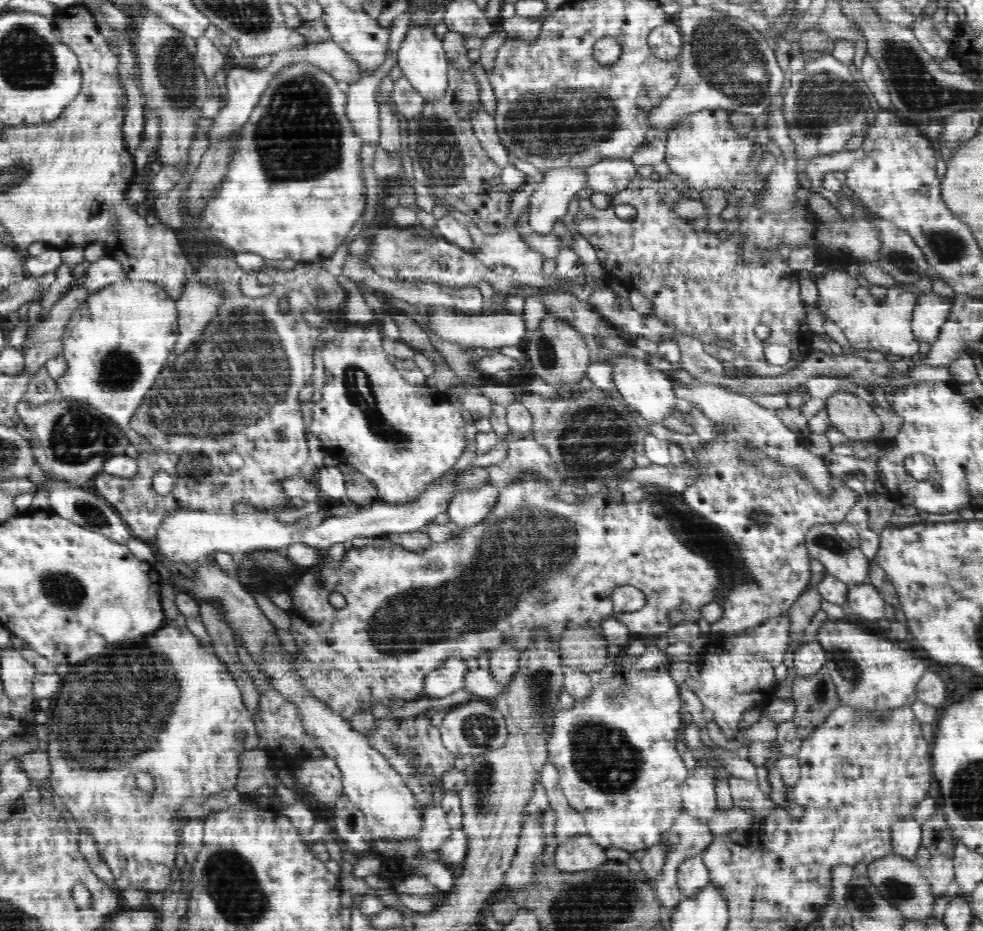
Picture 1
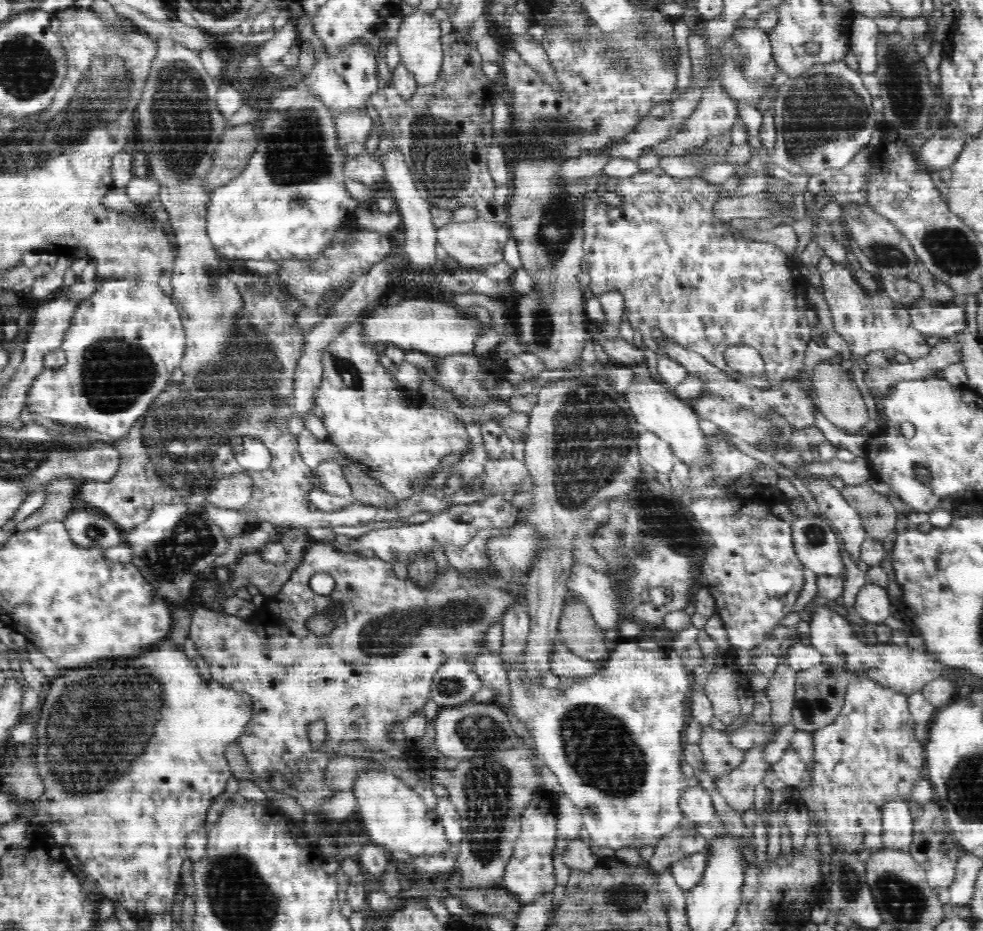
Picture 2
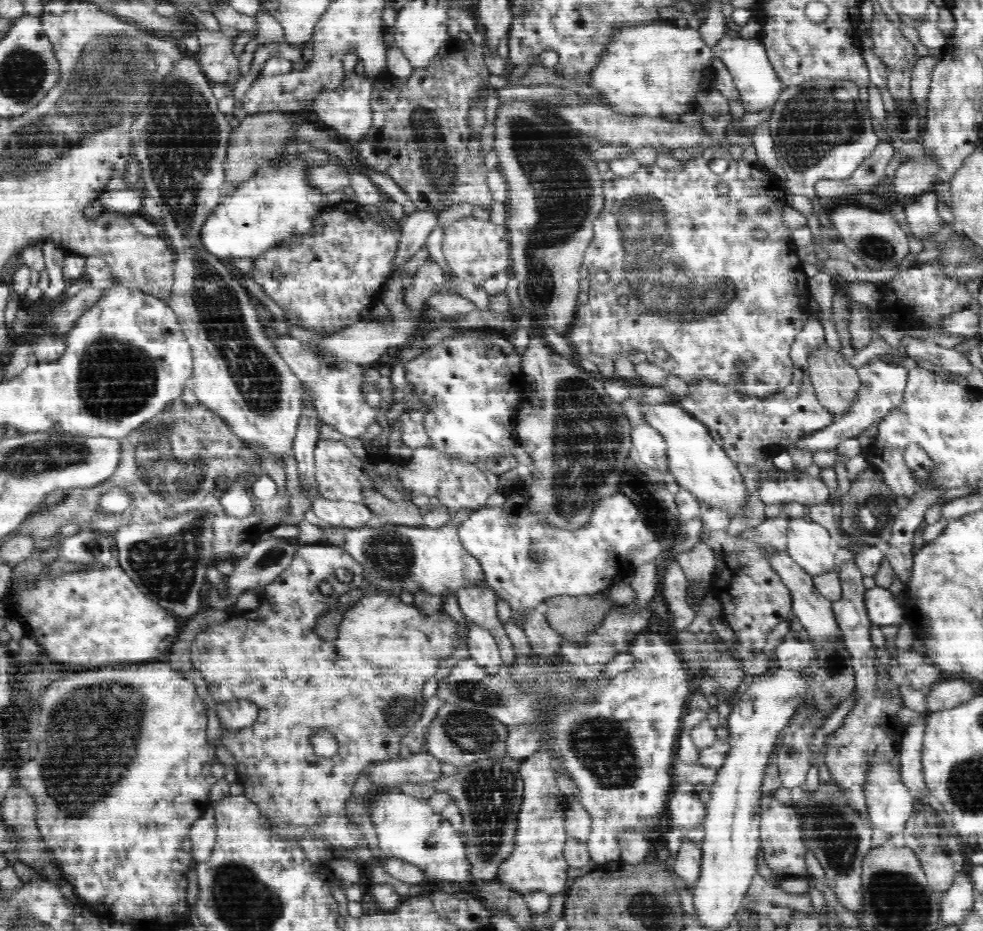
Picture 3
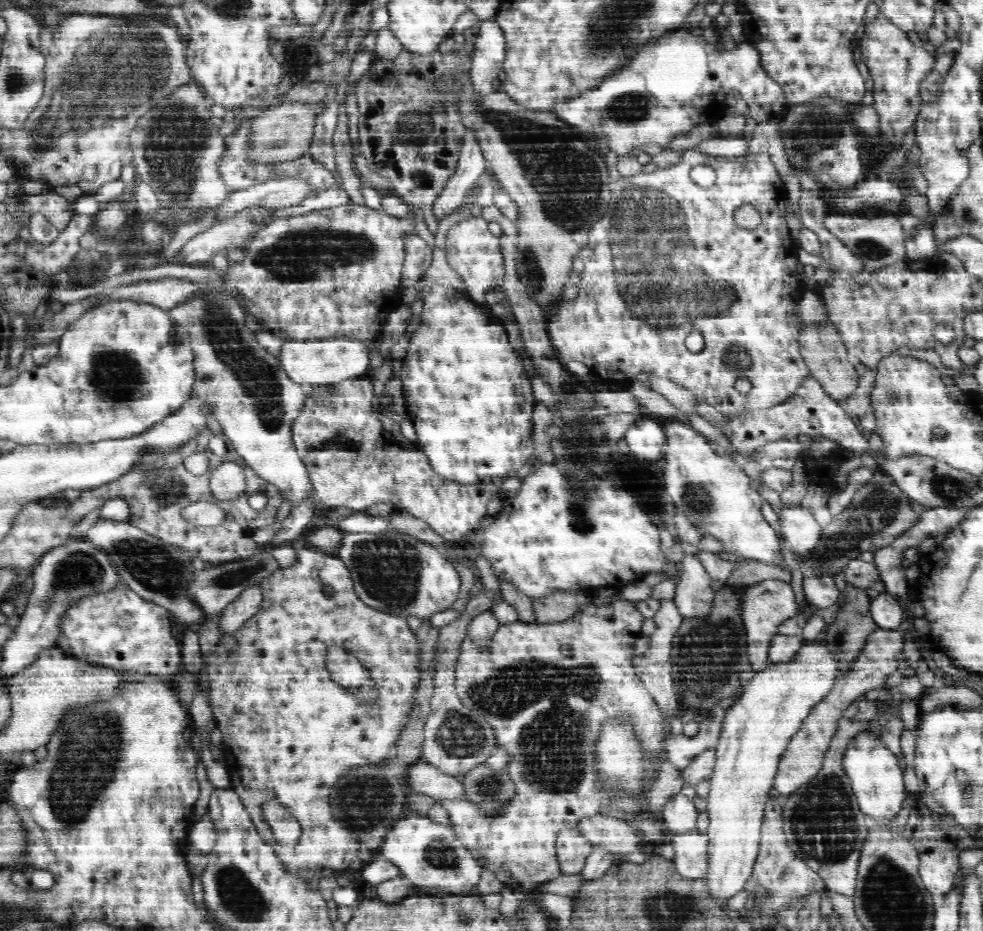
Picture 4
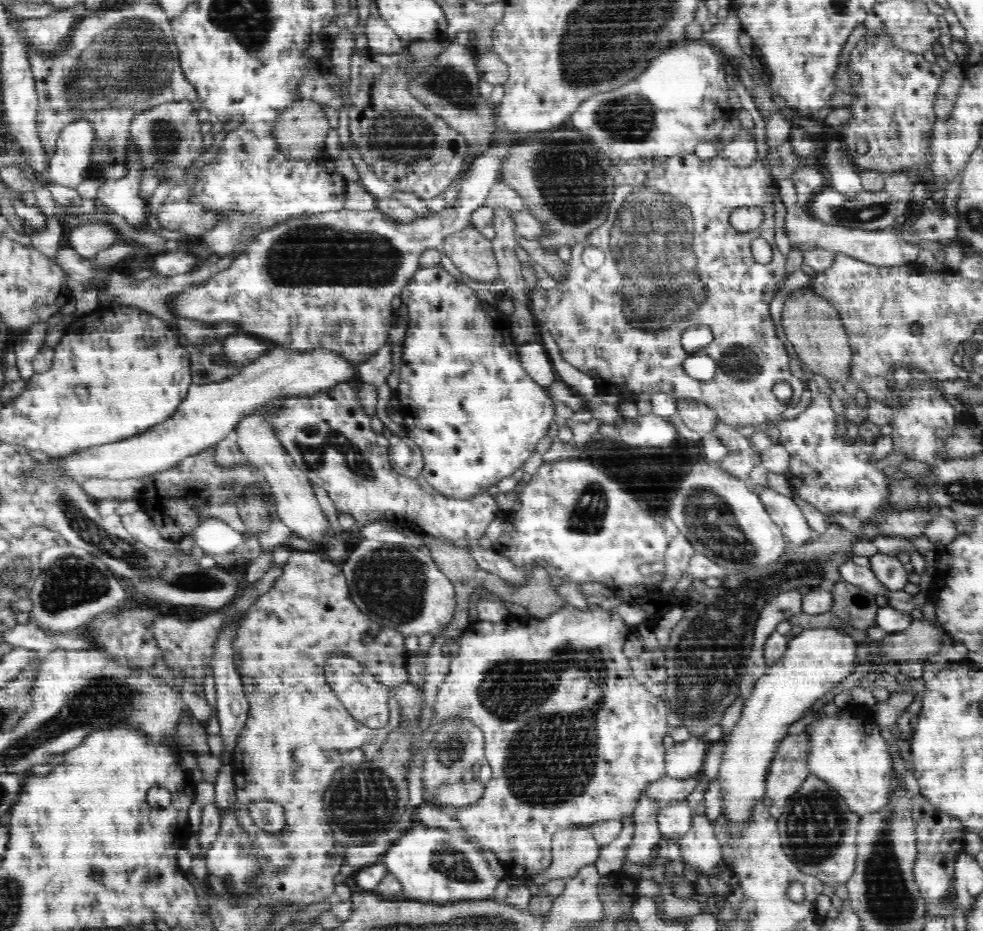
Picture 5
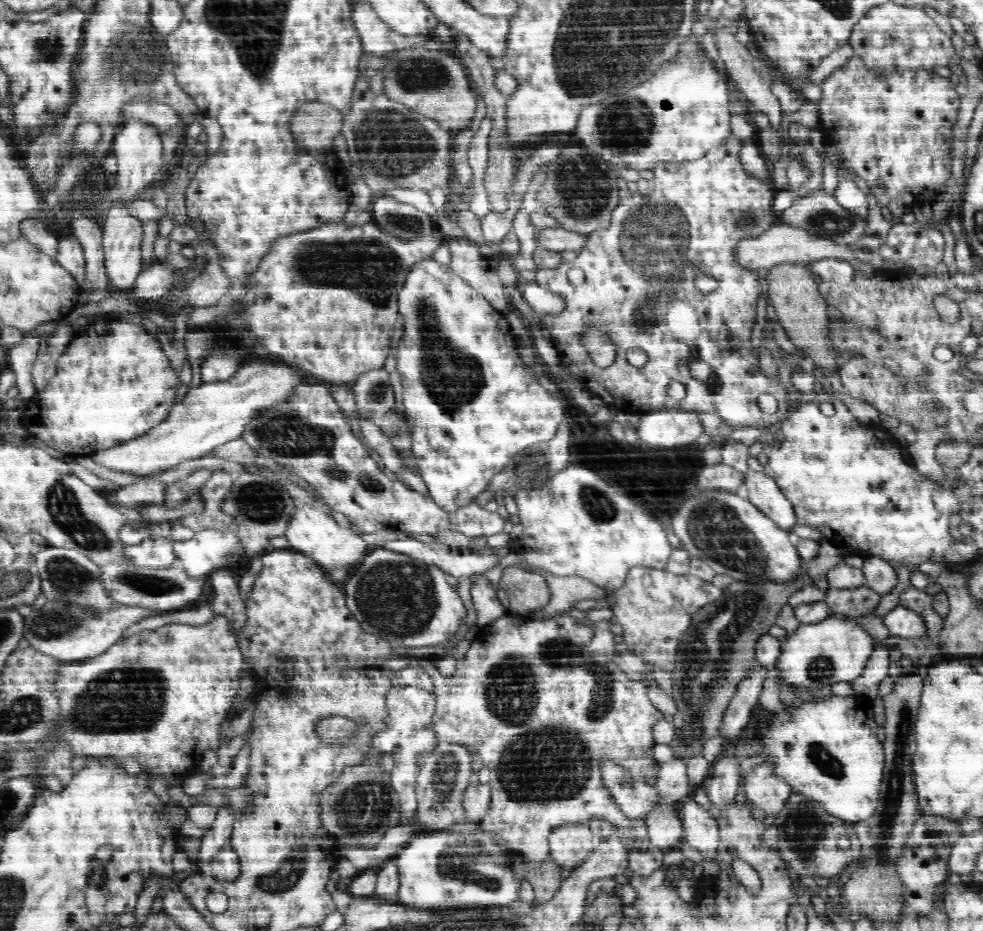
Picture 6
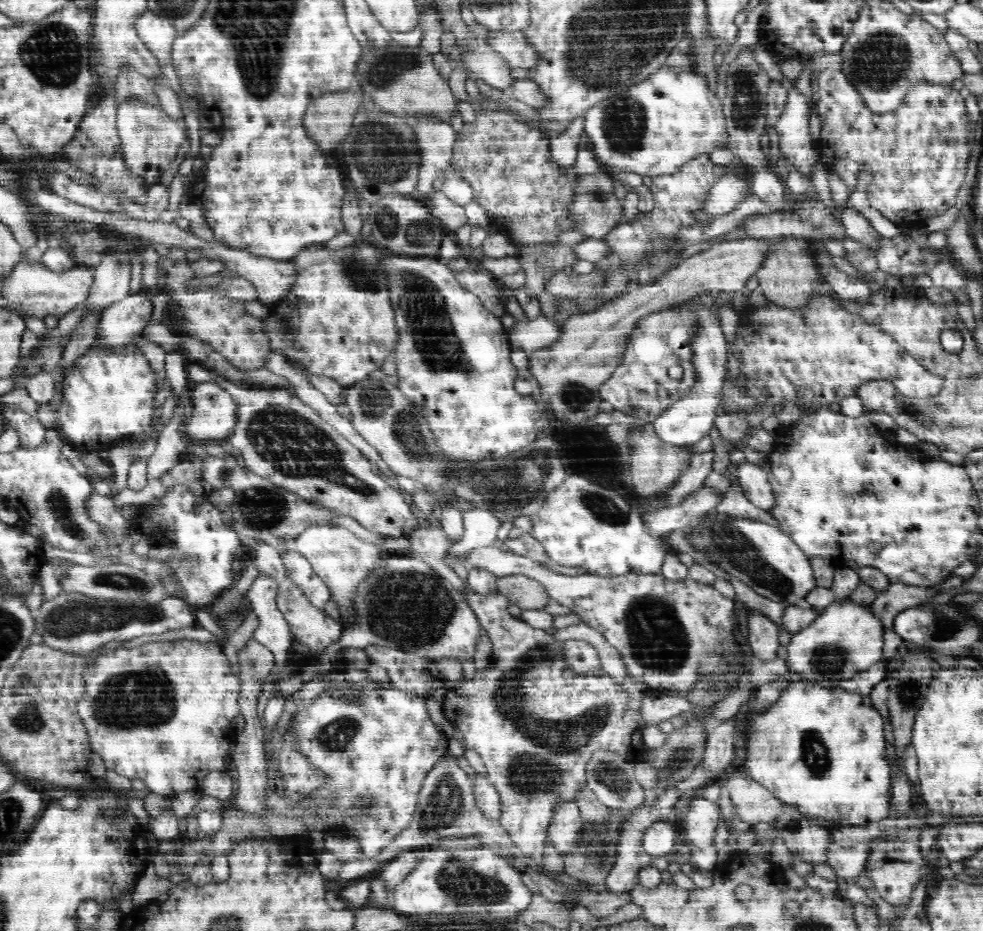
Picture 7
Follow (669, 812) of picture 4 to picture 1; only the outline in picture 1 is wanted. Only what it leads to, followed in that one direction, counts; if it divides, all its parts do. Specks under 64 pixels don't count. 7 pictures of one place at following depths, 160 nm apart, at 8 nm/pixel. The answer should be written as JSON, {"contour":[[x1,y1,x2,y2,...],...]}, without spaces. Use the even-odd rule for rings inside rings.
{"contour":[[696,766,696,772,688,776,681,786,681,799,684,810,690,815,704,820,715,816,717,809,717,796,714,796,714,776,708,768]]}

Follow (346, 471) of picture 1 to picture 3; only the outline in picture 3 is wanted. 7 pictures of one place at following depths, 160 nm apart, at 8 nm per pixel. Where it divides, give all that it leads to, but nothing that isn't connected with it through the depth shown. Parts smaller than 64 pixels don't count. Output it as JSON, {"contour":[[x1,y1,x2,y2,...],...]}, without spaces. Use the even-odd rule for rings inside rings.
{"contour":[[373,488,362,490,364,502,378,515,382,527,387,524,422,526,423,513,412,501,391,501]]}

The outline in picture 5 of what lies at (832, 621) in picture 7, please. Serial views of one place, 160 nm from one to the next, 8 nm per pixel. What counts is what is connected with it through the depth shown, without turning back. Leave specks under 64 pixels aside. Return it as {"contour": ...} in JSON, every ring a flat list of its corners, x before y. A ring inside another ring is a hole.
{"contour":[[831,628,803,629,802,632,789,639,786,652,780,660,770,665,766,675,754,682,741,710,742,718,736,724,730,738,726,740,726,752,724,752,724,760,720,766,720,779,722,779,722,789,724,789,723,819,727,824,729,838,740,838,742,832,748,830,750,821,753,820,755,807,762,803,766,794,769,766,776,756,781,744,780,740,786,736,788,724,796,722,806,712,806,708,810,708,822,694,830,691,834,684,851,676,856,669,856,656,858,656,858,643,848,633]]}

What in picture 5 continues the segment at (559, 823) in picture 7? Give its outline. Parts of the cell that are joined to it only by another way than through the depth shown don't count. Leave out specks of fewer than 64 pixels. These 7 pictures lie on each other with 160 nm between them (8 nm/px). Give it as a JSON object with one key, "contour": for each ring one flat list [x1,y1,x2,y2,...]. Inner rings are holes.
{"contour":[[572,825,558,830,551,840,551,865,534,876,532,882,540,886,548,880,576,876,583,866,596,862,600,847,588,826]]}

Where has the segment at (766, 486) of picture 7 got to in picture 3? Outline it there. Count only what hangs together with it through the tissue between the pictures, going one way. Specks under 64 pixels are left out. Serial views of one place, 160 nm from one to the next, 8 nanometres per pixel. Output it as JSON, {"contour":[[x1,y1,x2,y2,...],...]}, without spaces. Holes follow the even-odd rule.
{"contour":[[808,515,789,517,786,552,807,574,826,574,837,569,830,552,831,538,826,528]]}

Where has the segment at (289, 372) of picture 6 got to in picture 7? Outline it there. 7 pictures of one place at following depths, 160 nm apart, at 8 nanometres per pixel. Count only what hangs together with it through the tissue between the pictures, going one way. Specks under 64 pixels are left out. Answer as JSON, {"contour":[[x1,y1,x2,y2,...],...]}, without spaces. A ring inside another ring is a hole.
{"contour":[[214,381,201,382,192,389,194,418,190,418,186,432,198,442,222,440,232,434,237,424,238,404,232,396]]}

